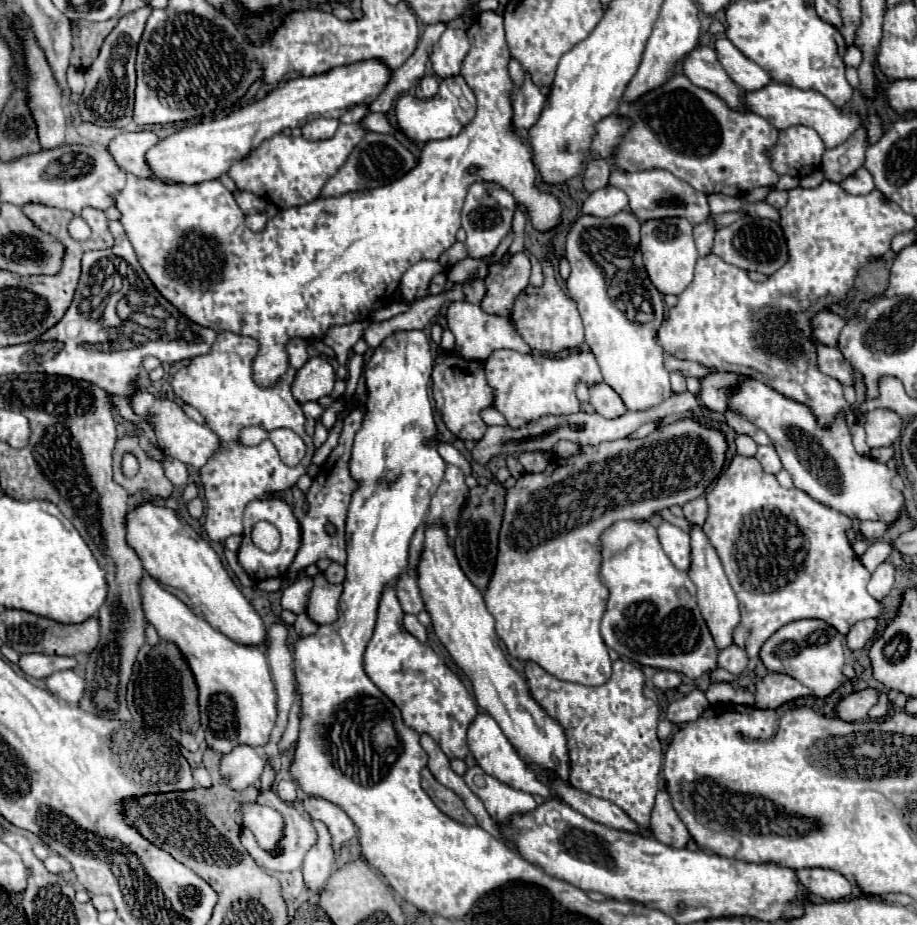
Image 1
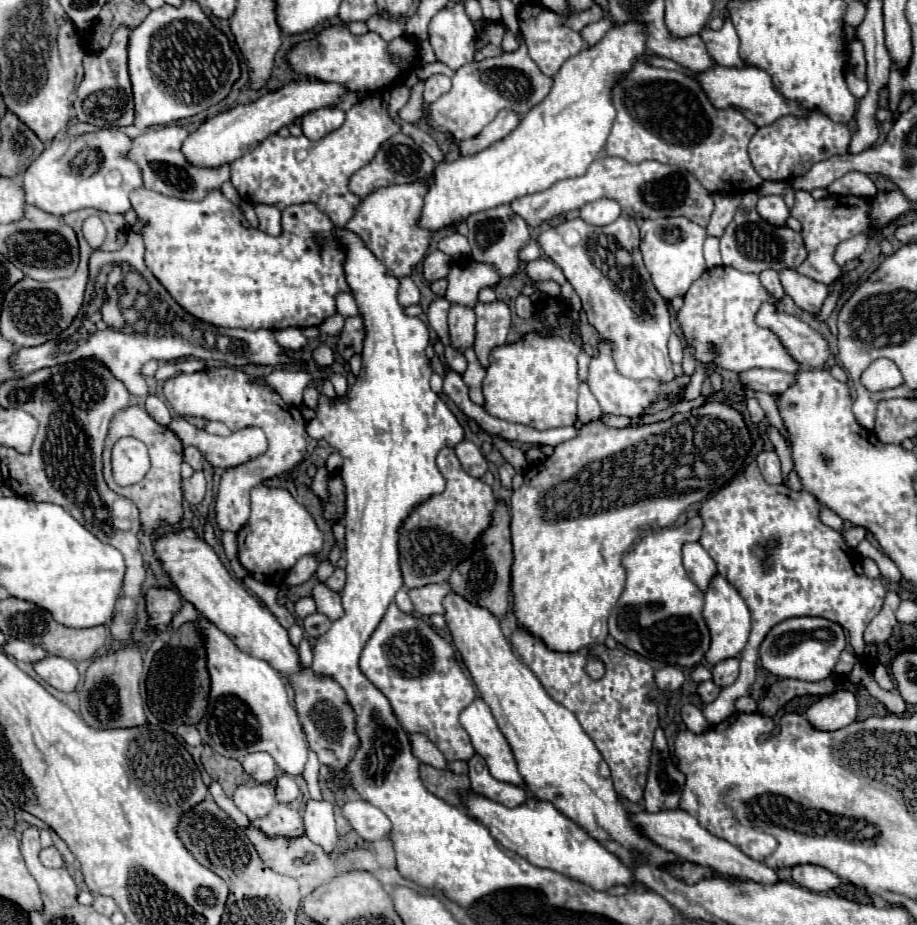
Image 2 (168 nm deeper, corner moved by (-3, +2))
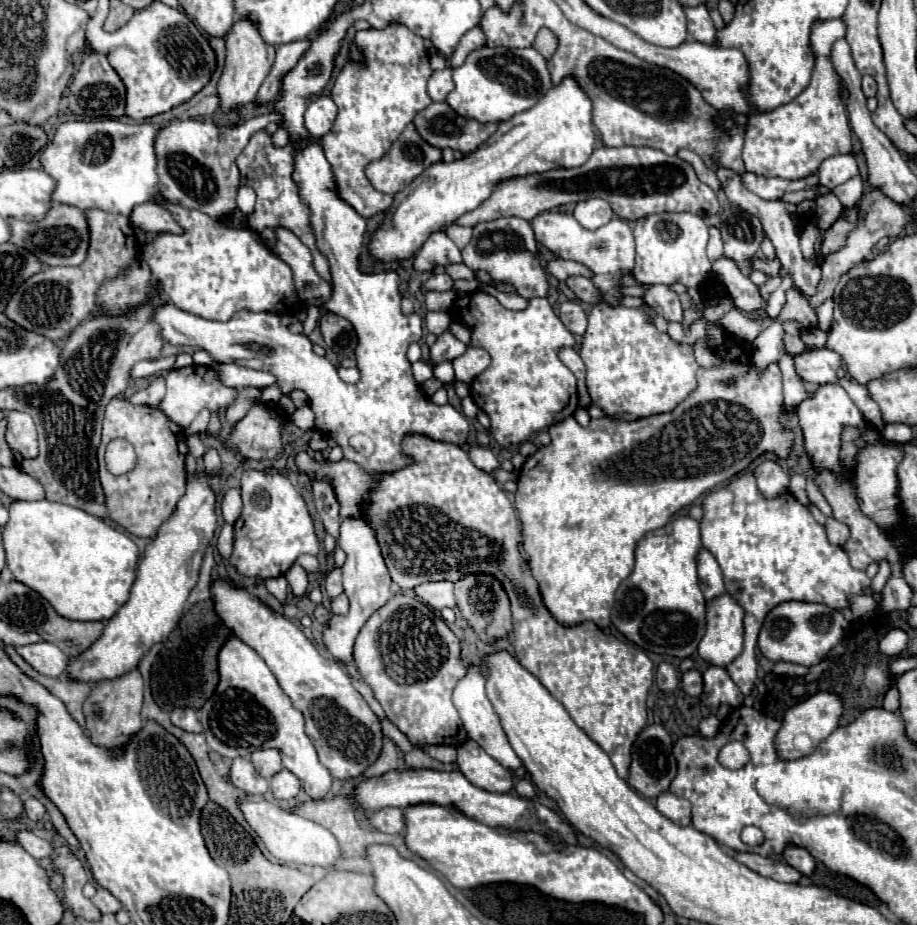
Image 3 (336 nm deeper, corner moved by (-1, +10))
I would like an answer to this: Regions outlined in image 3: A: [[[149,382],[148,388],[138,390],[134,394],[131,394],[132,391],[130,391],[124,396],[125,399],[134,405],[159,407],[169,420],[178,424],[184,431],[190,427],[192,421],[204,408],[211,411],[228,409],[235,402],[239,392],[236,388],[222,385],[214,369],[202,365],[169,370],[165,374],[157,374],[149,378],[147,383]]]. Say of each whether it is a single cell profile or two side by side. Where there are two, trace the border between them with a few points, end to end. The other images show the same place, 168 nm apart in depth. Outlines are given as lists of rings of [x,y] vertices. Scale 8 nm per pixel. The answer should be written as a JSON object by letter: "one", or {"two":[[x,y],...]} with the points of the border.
{"A":{"two":[[164,374],[164,394],[158,403],[159,406]]}}

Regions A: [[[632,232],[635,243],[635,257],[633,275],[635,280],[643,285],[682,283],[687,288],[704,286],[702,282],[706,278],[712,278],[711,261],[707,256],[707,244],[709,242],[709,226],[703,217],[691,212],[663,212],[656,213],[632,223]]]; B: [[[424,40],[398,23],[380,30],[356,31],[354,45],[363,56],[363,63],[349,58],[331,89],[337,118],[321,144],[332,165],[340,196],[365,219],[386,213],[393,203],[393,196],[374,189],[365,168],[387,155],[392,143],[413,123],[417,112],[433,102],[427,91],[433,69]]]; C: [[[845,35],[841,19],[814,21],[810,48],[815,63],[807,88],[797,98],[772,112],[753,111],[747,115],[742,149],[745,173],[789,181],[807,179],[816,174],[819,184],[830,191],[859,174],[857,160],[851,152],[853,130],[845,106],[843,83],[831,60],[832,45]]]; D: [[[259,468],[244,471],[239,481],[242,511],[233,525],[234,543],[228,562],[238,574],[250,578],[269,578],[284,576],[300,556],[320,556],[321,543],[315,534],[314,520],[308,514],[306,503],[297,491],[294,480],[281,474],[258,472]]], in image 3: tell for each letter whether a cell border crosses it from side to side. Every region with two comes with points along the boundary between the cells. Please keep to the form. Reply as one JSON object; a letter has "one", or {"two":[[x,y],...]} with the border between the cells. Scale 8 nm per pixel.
{"A":"one","B":"one","C":{"two":[[851,152],[830,155],[817,168],[816,173]]},"D":"one"}

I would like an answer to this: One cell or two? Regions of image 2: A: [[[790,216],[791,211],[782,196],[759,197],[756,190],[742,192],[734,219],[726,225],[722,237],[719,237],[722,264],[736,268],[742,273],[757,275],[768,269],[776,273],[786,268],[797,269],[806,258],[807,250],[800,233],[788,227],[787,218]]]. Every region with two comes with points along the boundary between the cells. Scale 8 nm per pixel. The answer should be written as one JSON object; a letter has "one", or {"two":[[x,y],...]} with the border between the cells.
{"A":{"two":[[759,197],[756,200],[756,210],[771,223],[786,225]]}}

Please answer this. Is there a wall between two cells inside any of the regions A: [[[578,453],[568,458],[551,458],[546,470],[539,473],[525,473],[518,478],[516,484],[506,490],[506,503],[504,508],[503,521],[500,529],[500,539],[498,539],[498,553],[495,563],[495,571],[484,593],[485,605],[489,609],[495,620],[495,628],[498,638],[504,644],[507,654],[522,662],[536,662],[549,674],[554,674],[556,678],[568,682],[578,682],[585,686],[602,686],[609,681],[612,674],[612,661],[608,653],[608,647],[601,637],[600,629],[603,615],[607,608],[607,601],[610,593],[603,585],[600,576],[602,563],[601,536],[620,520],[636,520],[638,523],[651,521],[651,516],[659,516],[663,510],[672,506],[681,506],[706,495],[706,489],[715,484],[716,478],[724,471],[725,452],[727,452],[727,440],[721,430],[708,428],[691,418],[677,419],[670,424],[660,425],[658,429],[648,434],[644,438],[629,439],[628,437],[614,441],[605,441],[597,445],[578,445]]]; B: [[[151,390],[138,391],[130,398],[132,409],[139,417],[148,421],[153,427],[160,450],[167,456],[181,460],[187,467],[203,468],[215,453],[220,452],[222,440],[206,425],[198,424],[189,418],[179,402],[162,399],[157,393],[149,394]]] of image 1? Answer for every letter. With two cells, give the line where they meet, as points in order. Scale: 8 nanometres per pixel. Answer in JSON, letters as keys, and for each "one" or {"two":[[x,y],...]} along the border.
{"A":"one","B":"one"}

